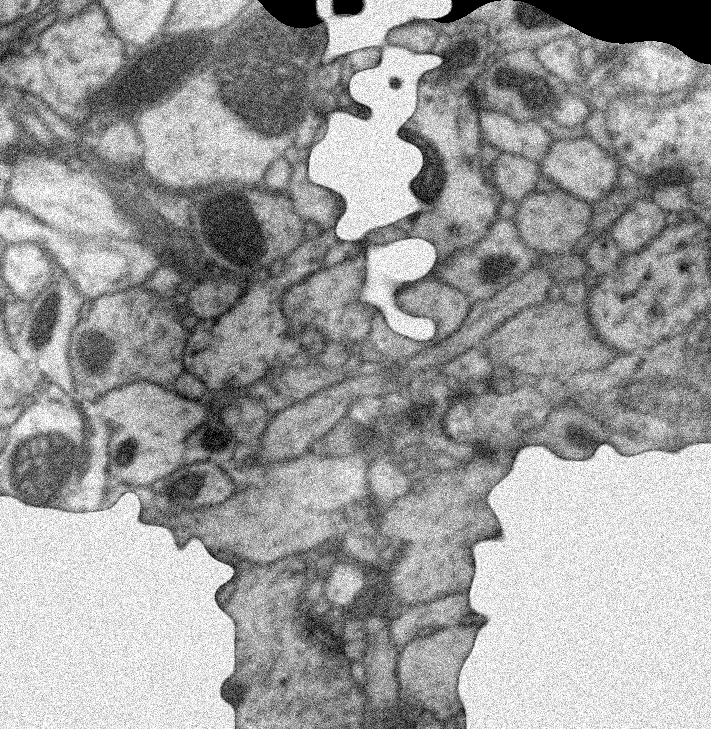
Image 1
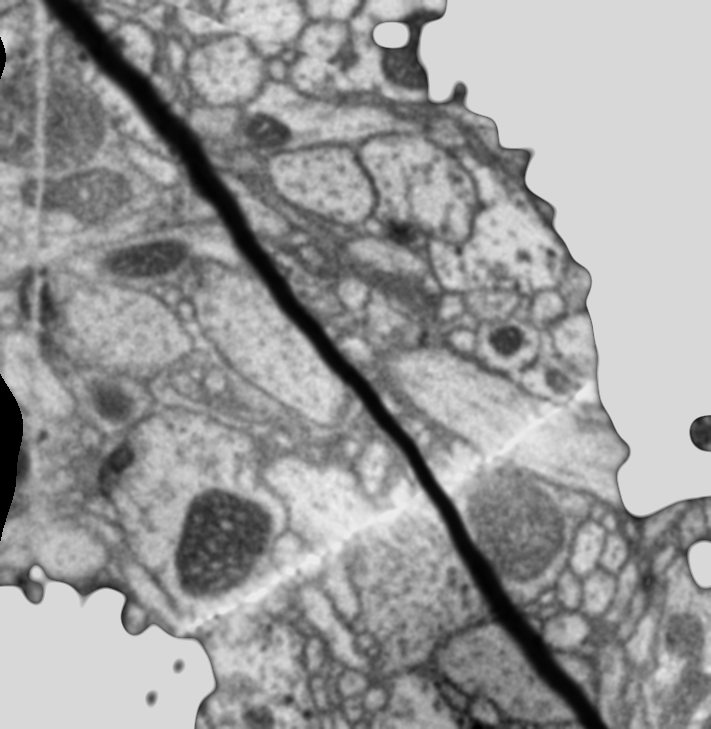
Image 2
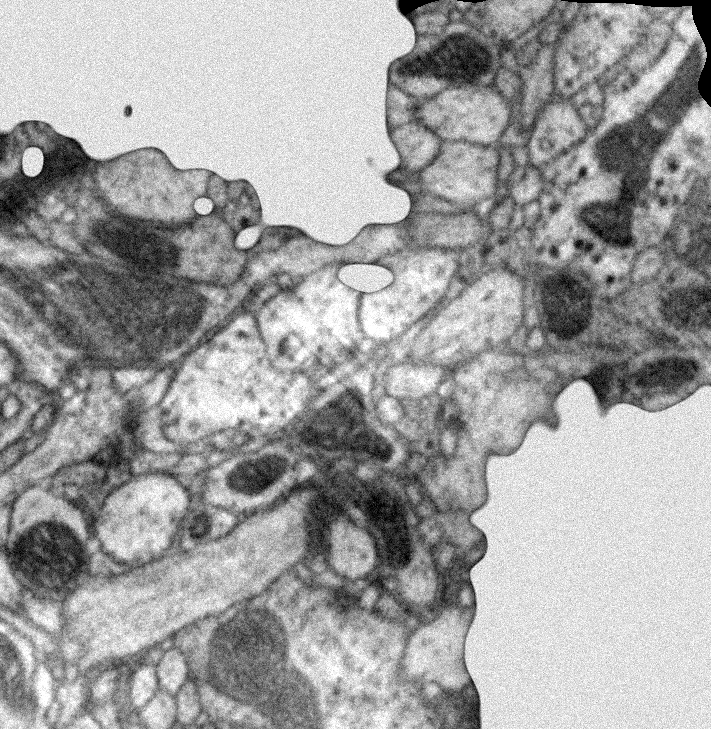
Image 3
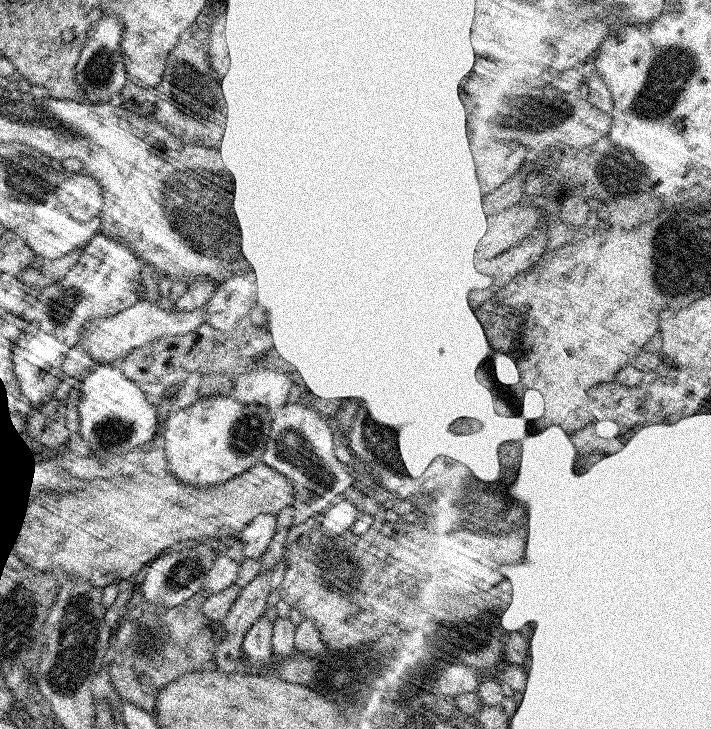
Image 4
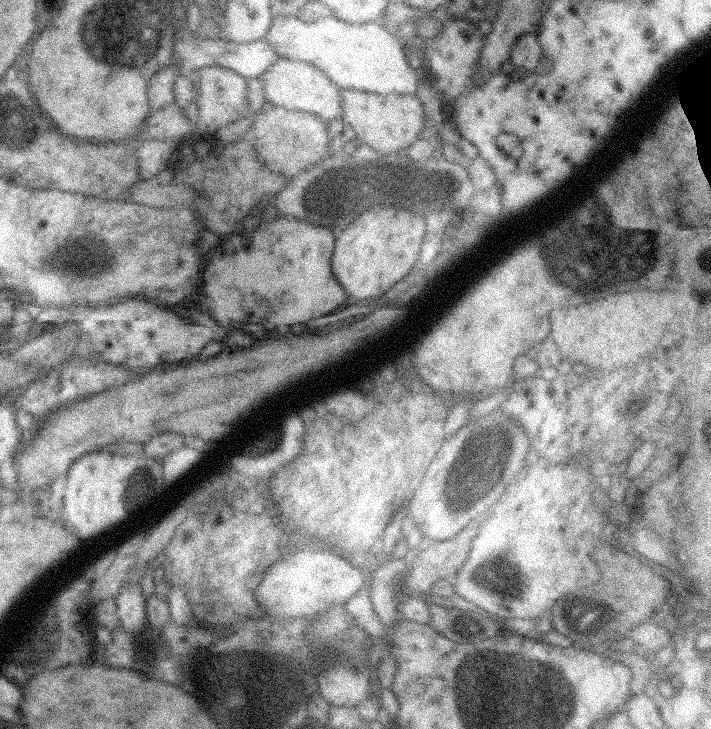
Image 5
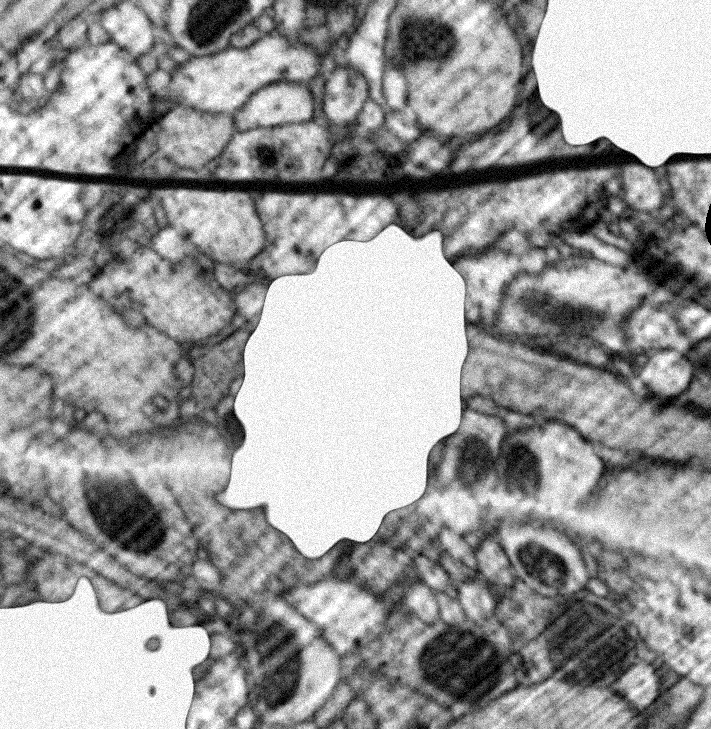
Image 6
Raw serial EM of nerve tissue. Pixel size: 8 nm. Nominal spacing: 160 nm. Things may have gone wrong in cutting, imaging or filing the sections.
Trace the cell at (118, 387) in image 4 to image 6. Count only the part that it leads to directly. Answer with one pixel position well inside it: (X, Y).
(667, 374)

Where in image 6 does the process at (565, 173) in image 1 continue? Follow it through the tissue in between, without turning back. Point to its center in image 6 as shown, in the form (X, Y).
(219, 84)

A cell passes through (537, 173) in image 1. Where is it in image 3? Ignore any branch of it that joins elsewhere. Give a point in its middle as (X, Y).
(411, 147)

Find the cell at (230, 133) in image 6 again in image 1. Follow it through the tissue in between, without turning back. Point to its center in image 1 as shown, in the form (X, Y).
(553, 224)

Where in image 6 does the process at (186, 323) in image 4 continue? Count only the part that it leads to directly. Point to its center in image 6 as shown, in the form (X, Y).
(695, 322)

